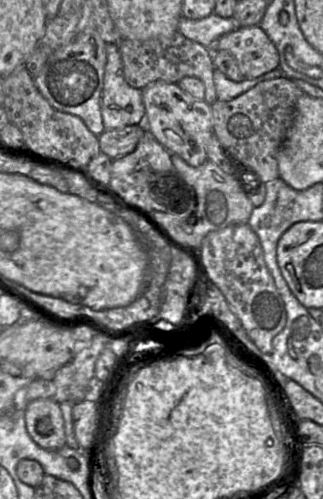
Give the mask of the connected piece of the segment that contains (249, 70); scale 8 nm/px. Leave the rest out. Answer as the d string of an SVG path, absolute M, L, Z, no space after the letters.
M257 26L239 27L228 34L221 36L210 47L214 50L227 50L236 59L239 69L246 79L253 79L279 68L279 54L275 45L265 32Z

